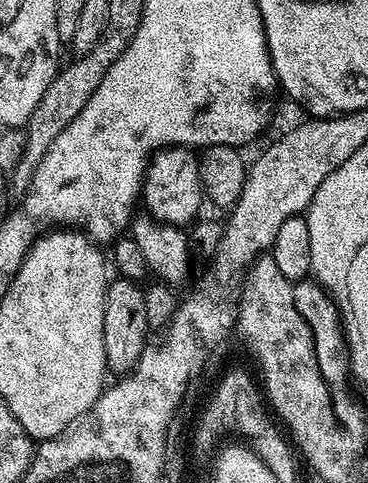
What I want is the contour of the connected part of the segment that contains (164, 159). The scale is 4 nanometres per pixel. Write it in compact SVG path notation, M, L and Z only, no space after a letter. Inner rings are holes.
M161 147L148 160L148 171L144 174L142 203L147 214L161 223L170 223L183 228L191 224L201 214L200 206L205 206L206 196L200 180L199 158L187 147ZM193 155L193 156L192 156Z

